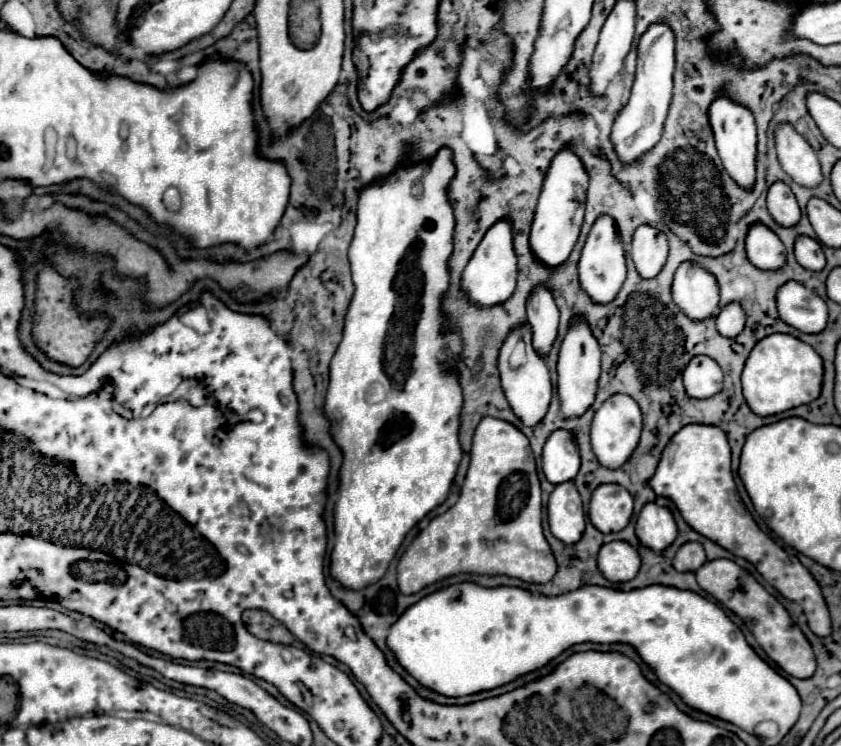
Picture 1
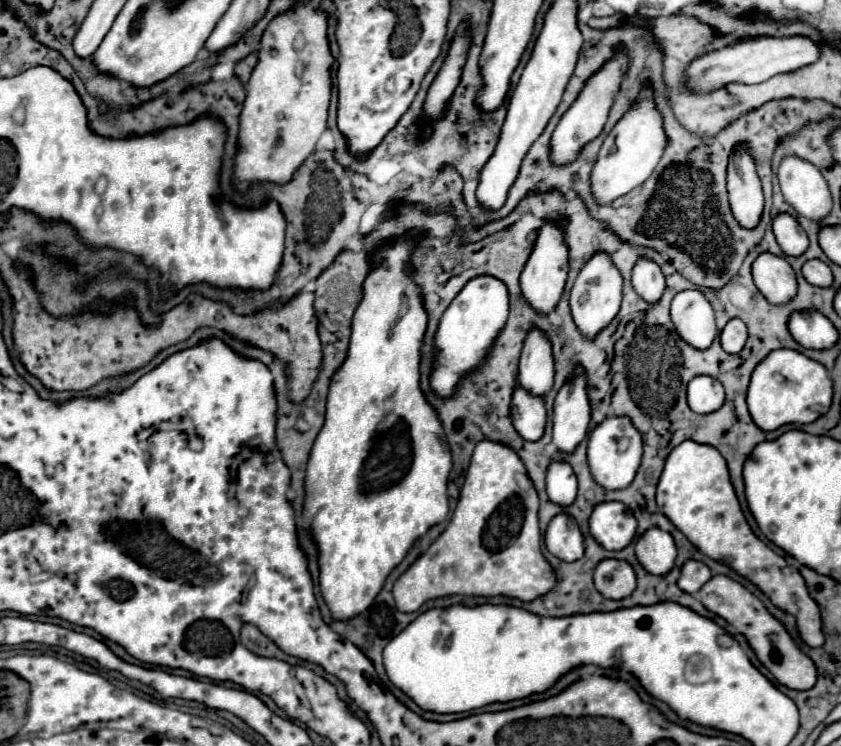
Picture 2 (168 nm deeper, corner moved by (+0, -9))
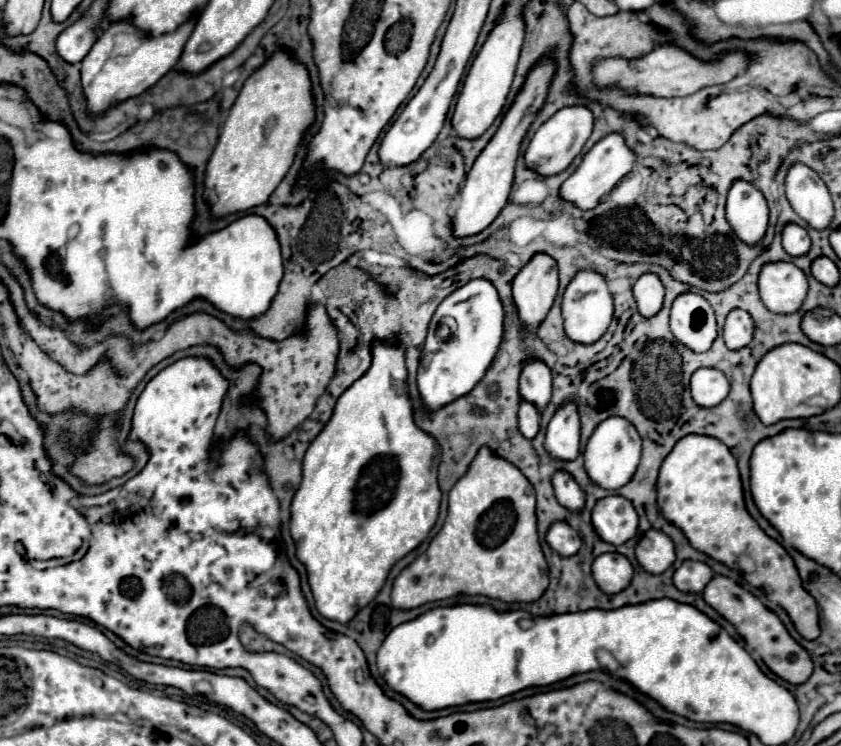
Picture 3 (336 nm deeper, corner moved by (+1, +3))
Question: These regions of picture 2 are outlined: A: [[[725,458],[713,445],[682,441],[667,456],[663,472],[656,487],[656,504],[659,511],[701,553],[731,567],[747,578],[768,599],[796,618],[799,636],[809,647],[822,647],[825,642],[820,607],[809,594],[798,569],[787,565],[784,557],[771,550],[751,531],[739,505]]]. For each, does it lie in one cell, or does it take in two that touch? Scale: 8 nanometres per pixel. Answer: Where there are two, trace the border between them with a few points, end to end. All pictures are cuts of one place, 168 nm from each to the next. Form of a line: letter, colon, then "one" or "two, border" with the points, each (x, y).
A: one

